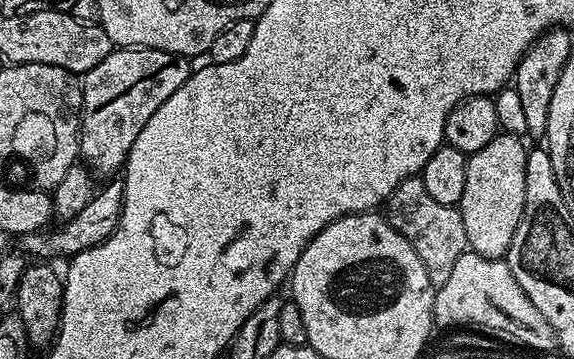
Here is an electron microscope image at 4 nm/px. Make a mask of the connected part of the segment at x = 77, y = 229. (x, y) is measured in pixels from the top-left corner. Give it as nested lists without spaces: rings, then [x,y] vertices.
[[[110,178],[105,181],[102,189],[100,187],[93,193],[91,200],[84,210],[76,214],[70,221],[59,223],[52,232],[51,230],[40,232],[29,232],[17,237],[16,244],[27,257],[38,262],[54,262],[57,256],[69,258],[104,242],[118,228],[122,217],[122,203],[124,202],[124,186],[122,180]]]

